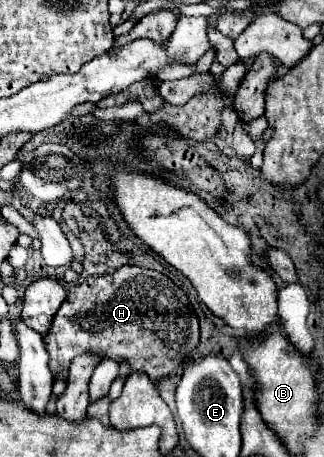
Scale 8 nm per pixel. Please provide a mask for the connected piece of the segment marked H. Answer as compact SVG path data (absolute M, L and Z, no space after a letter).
M122 266L114 274L104 274L96 278L88 278L82 284L68 290L68 298L60 306L54 316L50 332L44 336L46 350L50 354L50 370L52 374L68 372L68 366L74 356L84 352L96 352L104 356L118 358L120 374L128 376L130 372L146 372L152 382L158 382L174 372L178 364L182 364L188 354L198 346L198 316L182 292L170 278L156 270L146 270L140 266Z

